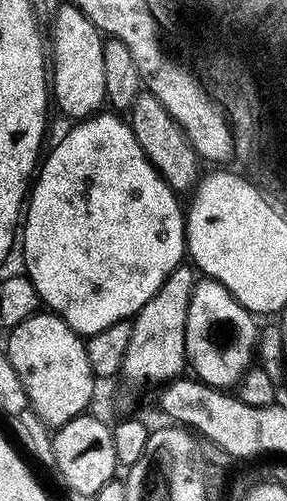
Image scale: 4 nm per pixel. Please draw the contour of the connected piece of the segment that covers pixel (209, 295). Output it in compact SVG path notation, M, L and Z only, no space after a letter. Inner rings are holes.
M206 277L200 278L195 285L195 291L191 295L191 304L189 305L188 327L187 327L187 362L190 370L202 382L207 383L210 387L220 389L235 389L243 383L252 370L253 364L257 359L257 348L261 338L261 327L255 323L250 311L246 311L238 301L215 279Z

